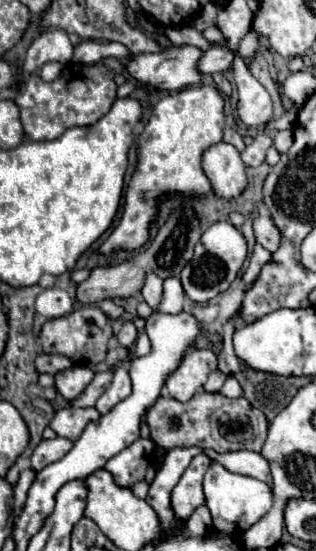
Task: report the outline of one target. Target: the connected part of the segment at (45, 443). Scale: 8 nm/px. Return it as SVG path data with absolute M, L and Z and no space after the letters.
M53 438L53 440L41 440L41 444L33 450L31 456L31 468L35 472L43 470L45 466L49 466L51 462L61 460L69 450L73 448L73 442L67 438Z

